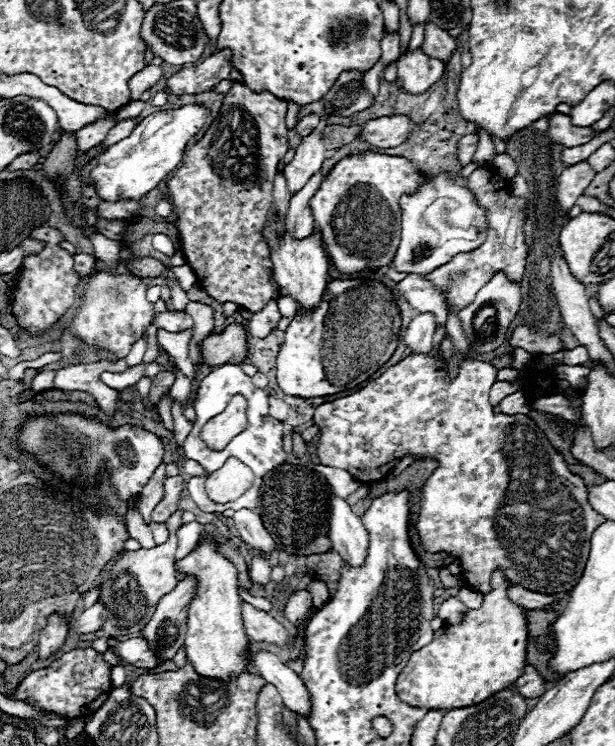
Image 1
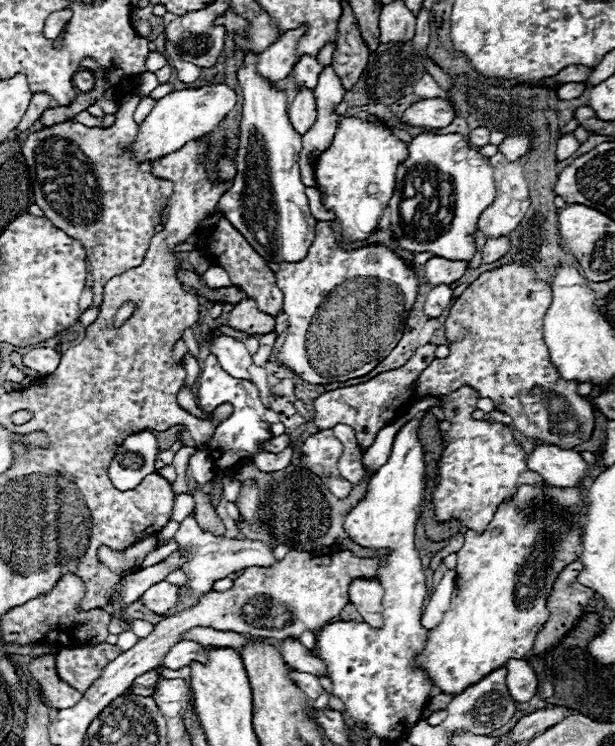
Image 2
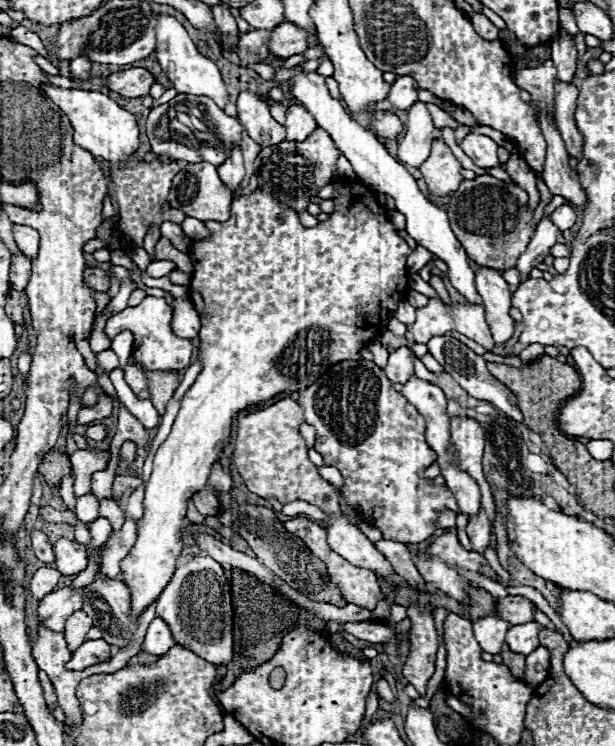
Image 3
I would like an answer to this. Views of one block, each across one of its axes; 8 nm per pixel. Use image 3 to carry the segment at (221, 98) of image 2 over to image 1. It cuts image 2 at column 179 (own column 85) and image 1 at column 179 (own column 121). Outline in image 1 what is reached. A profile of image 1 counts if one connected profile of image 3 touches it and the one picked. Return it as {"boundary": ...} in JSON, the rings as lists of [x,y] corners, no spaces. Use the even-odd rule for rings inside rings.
{"boundary":[[[184,104],[180,108],[158,110],[148,118],[144,118],[128,138],[110,146],[100,156],[98,166],[90,172],[90,176],[96,180],[98,196],[104,200],[122,200],[122,198],[140,200],[180,164],[188,140],[202,130],[206,120],[208,120],[208,106],[202,104]]]}

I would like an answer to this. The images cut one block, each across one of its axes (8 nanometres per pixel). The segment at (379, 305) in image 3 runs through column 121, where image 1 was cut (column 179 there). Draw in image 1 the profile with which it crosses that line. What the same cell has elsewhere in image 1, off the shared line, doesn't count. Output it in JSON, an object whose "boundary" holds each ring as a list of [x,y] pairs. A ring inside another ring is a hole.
{"boundary":[[[206,538],[194,552],[178,562],[182,574],[198,576],[198,588],[188,608],[188,632],[184,652],[194,670],[212,680],[230,682],[232,678],[248,672],[248,644],[250,638],[242,626],[242,600],[238,596],[238,574],[232,562],[216,552],[214,538]]]}

